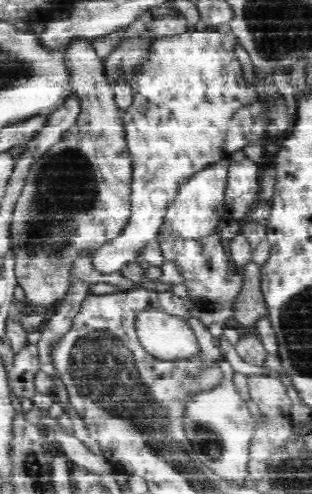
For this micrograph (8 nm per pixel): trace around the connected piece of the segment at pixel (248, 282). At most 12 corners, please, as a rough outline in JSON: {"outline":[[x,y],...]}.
{"outline":[[243,268],[244,287],[234,317],[252,331],[269,313],[261,291],[261,268]]}

